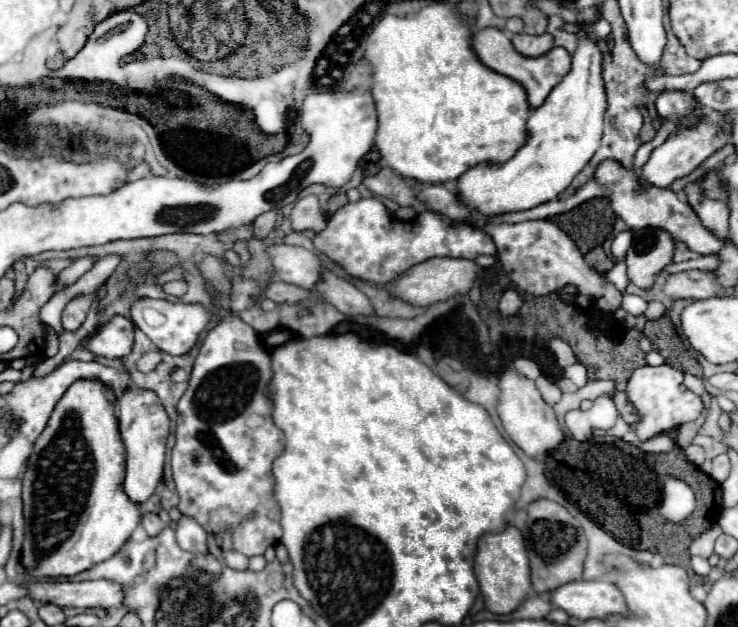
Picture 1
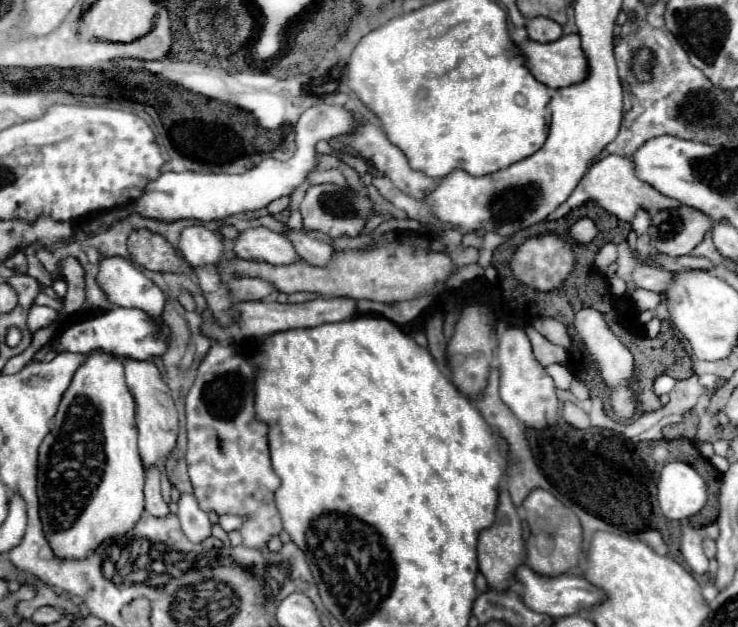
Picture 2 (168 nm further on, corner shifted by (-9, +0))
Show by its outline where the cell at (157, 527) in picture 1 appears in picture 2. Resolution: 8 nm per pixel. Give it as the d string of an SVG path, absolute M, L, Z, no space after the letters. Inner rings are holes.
M157 467L145 471L145 511L153 517L167 517L169 515L169 505L161 497Z

